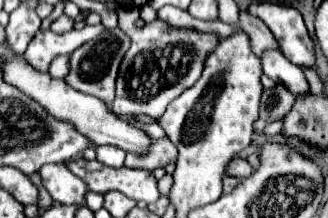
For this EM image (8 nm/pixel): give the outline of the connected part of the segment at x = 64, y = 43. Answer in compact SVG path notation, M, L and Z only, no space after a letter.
M86 25L84 29L72 29L66 33L54 33L54 31L38 31L36 37L30 41L24 57L32 63L32 67L38 71L48 72L48 65L58 55L68 55L80 45L84 45L88 39L98 37L104 31L102 25Z

